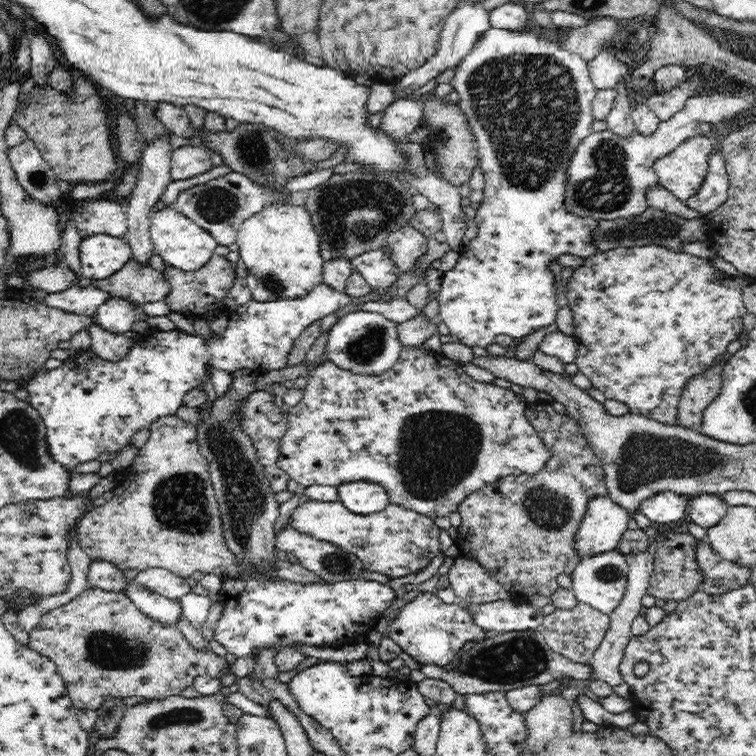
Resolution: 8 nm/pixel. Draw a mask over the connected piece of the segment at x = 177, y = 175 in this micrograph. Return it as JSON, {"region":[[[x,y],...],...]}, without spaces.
{"region":[[[182,146],[173,150],[170,166],[172,181],[194,178],[213,167],[208,149],[198,146]]]}

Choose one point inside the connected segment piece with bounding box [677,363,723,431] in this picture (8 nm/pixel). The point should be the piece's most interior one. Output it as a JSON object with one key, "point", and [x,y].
{"point":[700,391]}

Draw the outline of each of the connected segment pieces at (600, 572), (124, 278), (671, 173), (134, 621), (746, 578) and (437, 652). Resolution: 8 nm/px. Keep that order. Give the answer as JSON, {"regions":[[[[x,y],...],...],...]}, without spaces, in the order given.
{"regions":[[[[618,550],[595,553],[594,556],[583,557],[571,572],[571,591],[584,604],[609,615],[619,604],[626,592],[629,557]]],[[[130,258],[122,270],[104,280],[83,280],[82,277],[74,282],[76,287],[90,286],[110,293],[118,298],[126,298],[133,303],[162,302],[170,293],[171,287],[164,274],[153,269],[149,264],[139,264]]],[[[698,134],[658,159],[653,170],[661,187],[683,201],[694,197],[708,173],[713,148],[712,137]]],[[[96,587],[84,590],[67,604],[42,615],[39,624],[29,634],[28,646],[54,662],[74,709],[96,711],[107,697],[125,699],[136,696],[163,700],[182,695],[186,688],[193,687],[193,680],[200,676],[219,679],[233,672],[224,657],[214,654],[209,647],[206,650],[194,648],[177,626],[164,625],[146,616],[126,598],[123,591],[110,592]]],[[[700,540],[697,544],[696,555],[698,566],[704,575],[700,591],[719,595],[750,583],[750,567],[722,558],[705,540]]],[[[434,592],[420,593],[412,601],[408,601],[396,614],[393,622],[390,622],[388,629],[390,639],[421,666],[435,665],[444,668],[447,668],[465,644],[482,641],[488,635],[485,629],[474,624],[467,604],[460,601],[446,604]]]]}

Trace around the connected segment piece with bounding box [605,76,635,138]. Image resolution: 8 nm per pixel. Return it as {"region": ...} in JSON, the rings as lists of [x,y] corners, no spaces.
{"region":[[[626,76],[626,80],[620,81],[619,85],[615,88],[615,99],[613,100],[612,108],[605,118],[607,124],[607,130],[614,133],[615,135],[620,135],[622,138],[629,137],[635,131],[635,126],[631,117],[630,107],[633,105],[632,100],[628,100],[628,87],[627,82],[629,76]]]}

